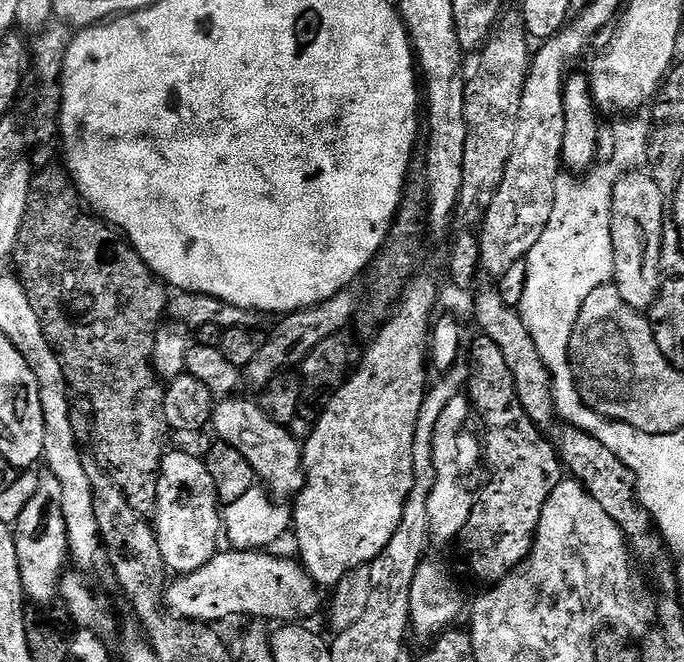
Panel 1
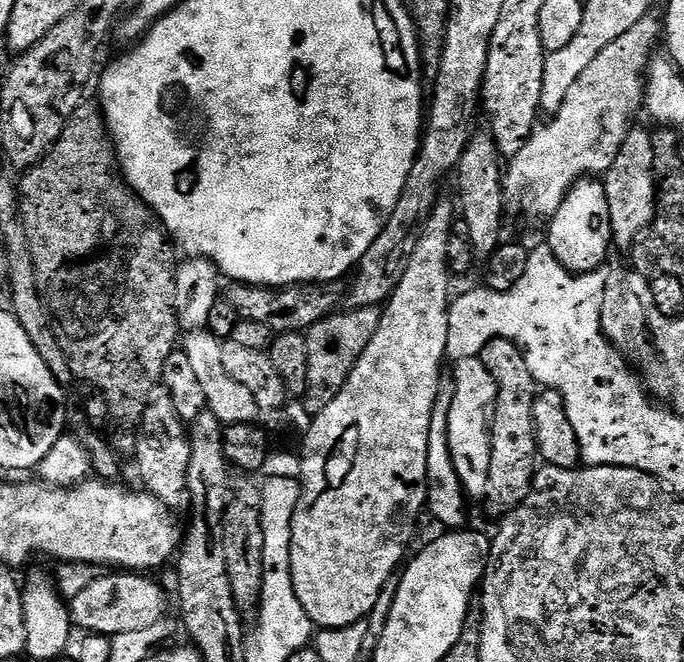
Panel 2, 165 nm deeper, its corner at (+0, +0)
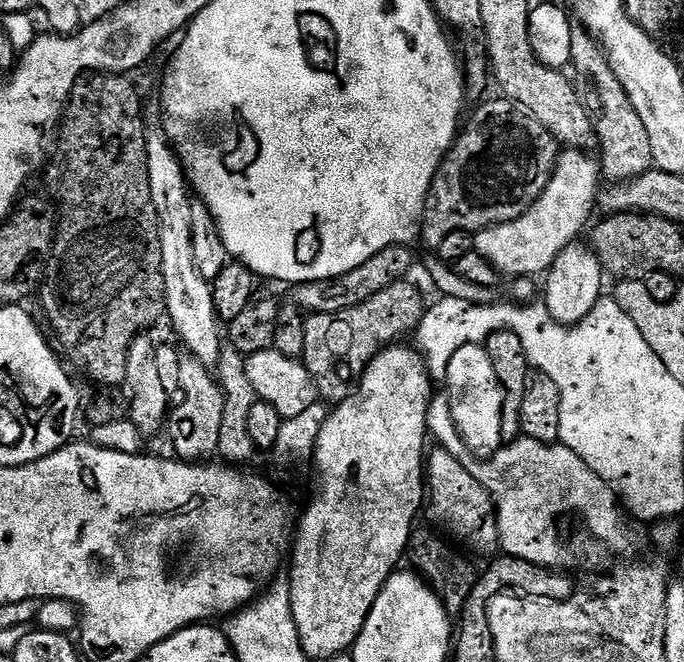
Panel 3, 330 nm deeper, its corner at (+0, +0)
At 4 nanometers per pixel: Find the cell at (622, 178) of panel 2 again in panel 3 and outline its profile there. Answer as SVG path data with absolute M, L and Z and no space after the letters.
M573 27L570 58L570 72L574 77L576 93L592 115L592 123L596 125L598 146L604 158L603 179L608 182L623 182L653 171L650 134L646 134L646 126L642 126L642 118L638 118L638 110L634 110L634 102L630 102L622 82L618 80L618 74L614 74L604 49L583 27Z

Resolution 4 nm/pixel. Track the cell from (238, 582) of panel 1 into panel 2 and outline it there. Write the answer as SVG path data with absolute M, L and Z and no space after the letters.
M116 570L108 575L112 576L104 576L104 574L97 575L96 580L94 582L90 582L86 586L86 590L78 590L78 594L76 595L76 597L73 600L71 600L70 615L72 617L72 623L73 625L75 625L77 629L79 629L79 631L81 628L81 630L84 632L92 632L88 634L95 634L97 637L100 638L111 638L113 636L117 636L118 634L122 634L123 632L129 632L130 630L146 630L146 626L154 626L154 622L158 622L159 620L165 619L167 612L164 611L167 610L168 604L166 601L164 601L163 590L160 589L154 581L148 580L152 578L149 578L147 575L144 574L133 574L127 570Z

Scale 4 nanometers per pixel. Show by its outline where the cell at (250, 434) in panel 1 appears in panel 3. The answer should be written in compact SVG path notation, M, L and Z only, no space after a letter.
M159 123L147 125L146 162L150 174L150 198L158 214L158 234L162 242L166 316L169 321L172 319L172 326L180 335L179 343L186 349L187 355L214 366L220 361L222 321L214 310L212 285L198 270L198 262L194 262L194 218L190 218L193 197L190 195L188 178L176 157L175 148L169 144L168 135Z

